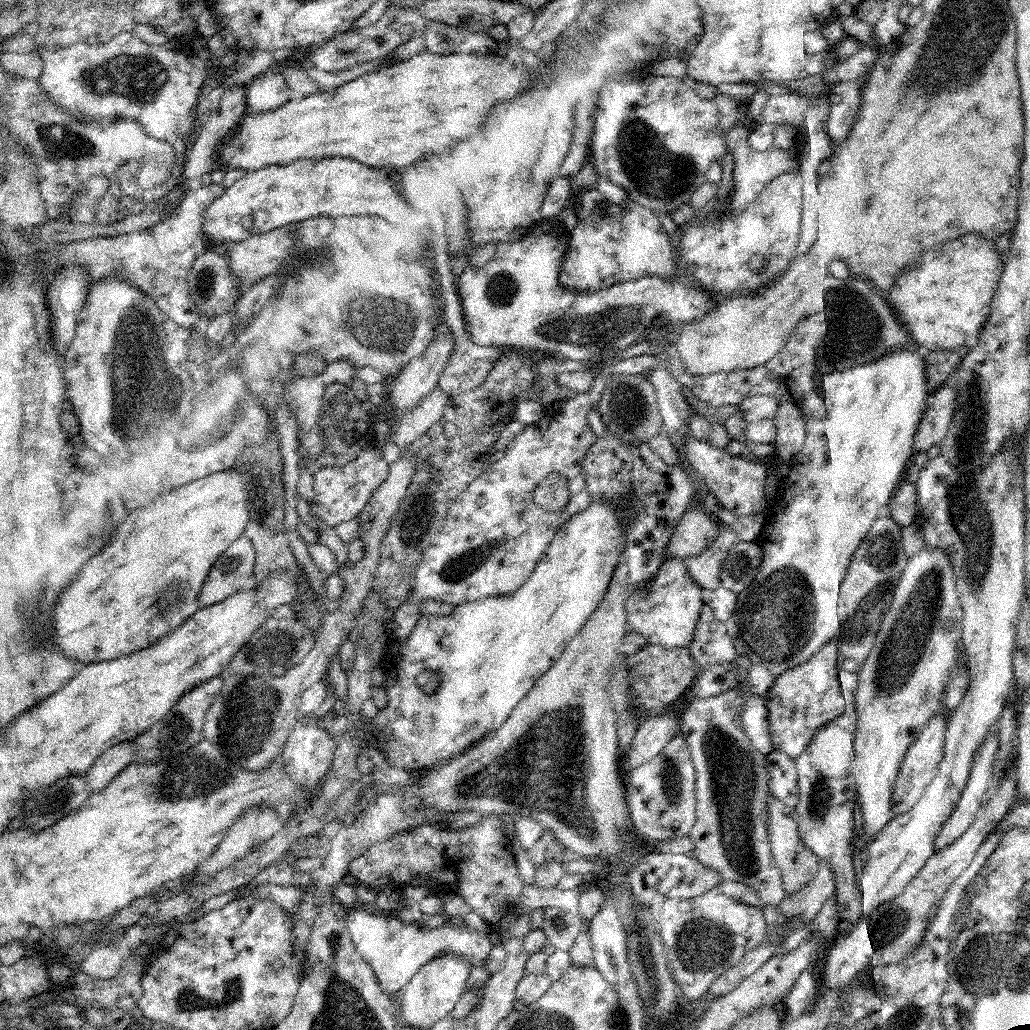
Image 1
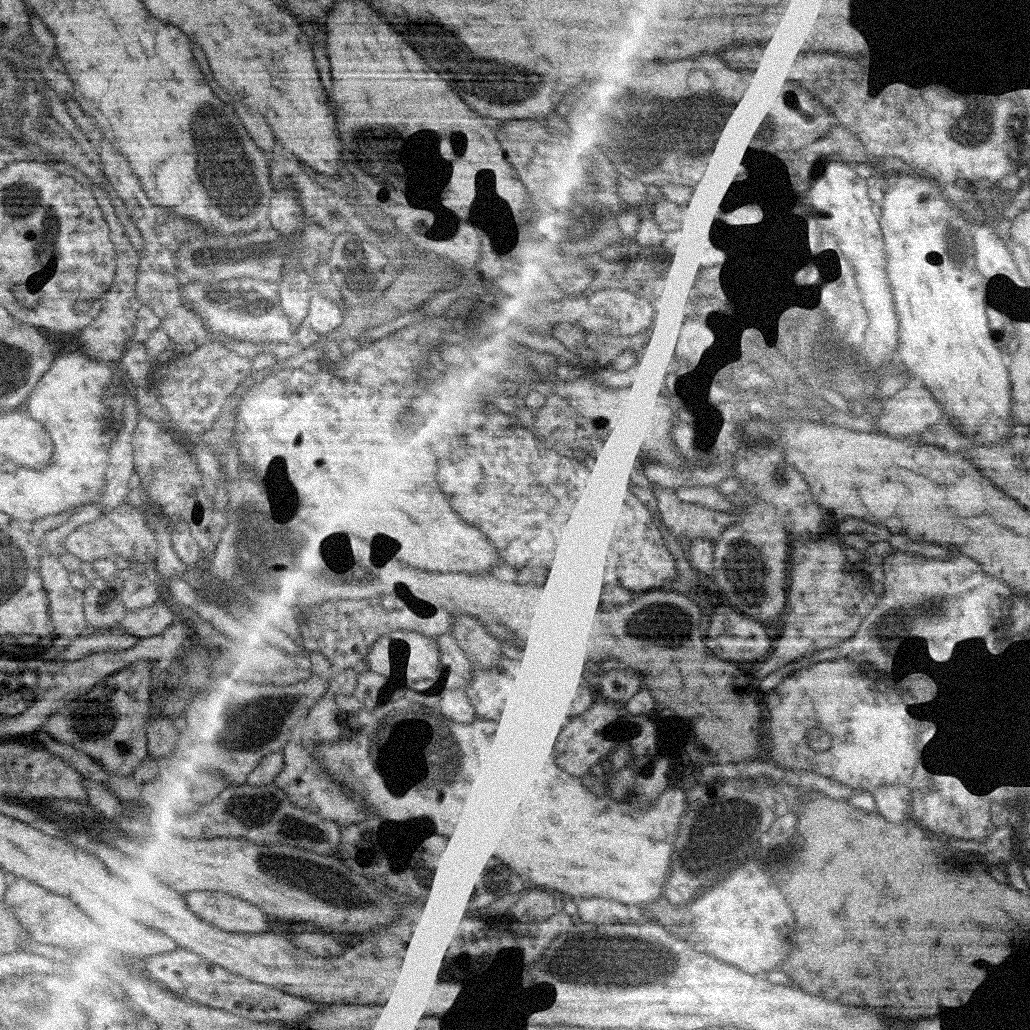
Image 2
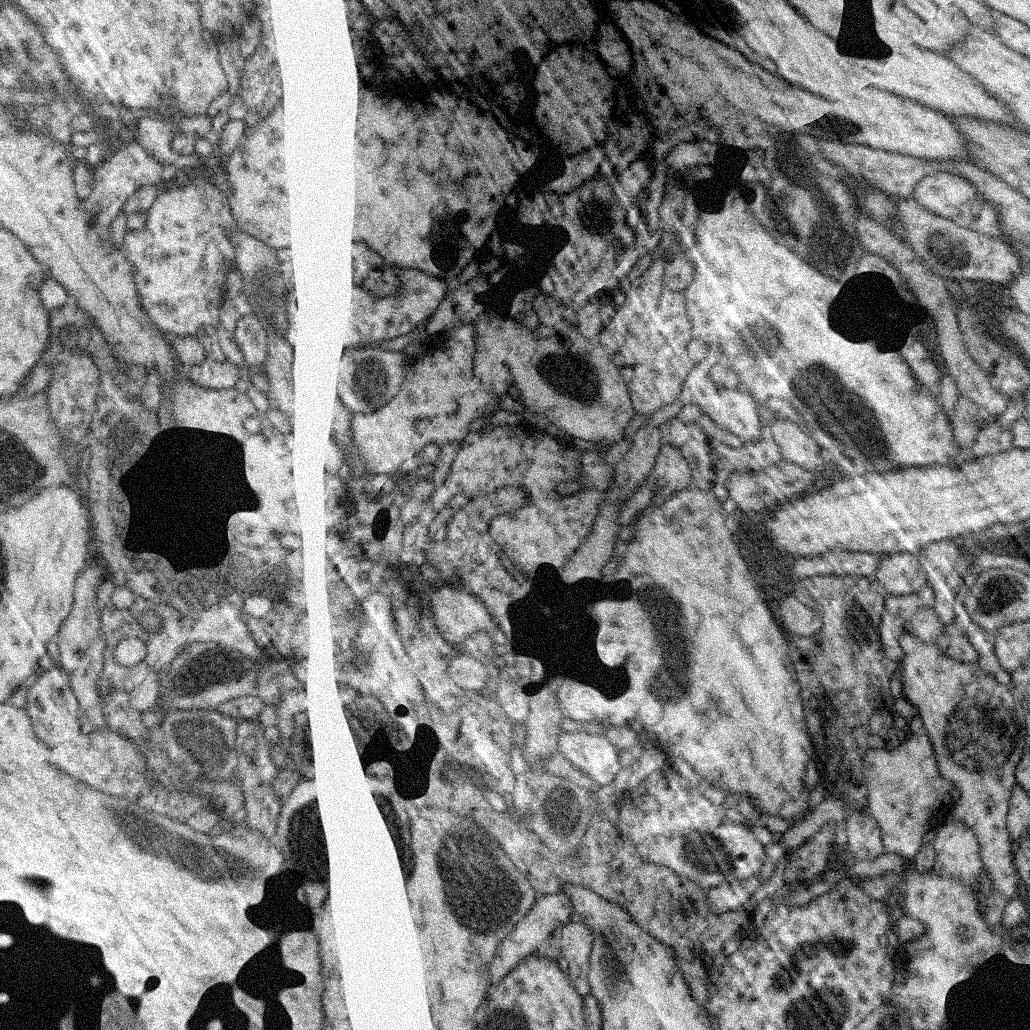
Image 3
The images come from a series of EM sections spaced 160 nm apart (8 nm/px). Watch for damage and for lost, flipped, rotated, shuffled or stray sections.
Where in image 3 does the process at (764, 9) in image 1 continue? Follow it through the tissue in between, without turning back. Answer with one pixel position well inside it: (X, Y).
(127, 24)

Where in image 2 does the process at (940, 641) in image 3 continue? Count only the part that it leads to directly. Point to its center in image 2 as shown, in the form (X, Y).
(126, 531)

